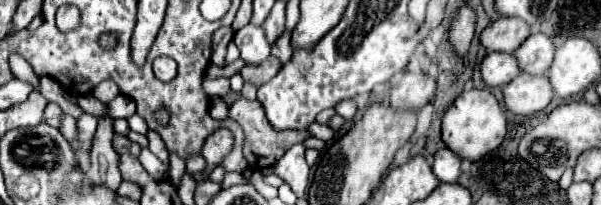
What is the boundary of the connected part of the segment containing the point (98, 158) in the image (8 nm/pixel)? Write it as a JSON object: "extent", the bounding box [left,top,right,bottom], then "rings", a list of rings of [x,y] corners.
{"extent":[87,117,121,189],"rings":[[[105,117],[99,121],[95,141],[91,147],[91,167],[87,171],[91,183],[103,183],[109,189],[119,187],[121,173],[119,173],[119,155],[111,145],[113,129],[111,129],[111,117]]]}

